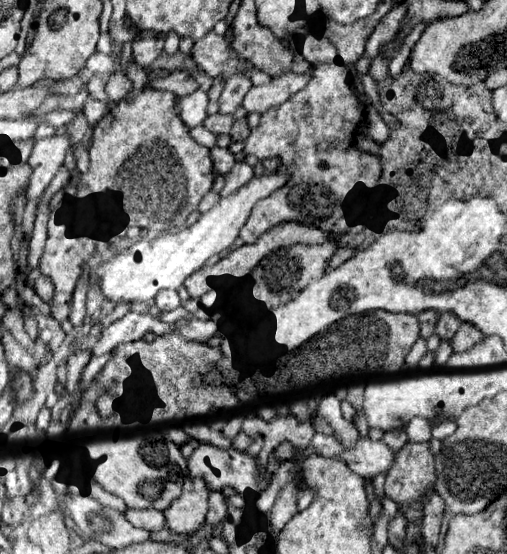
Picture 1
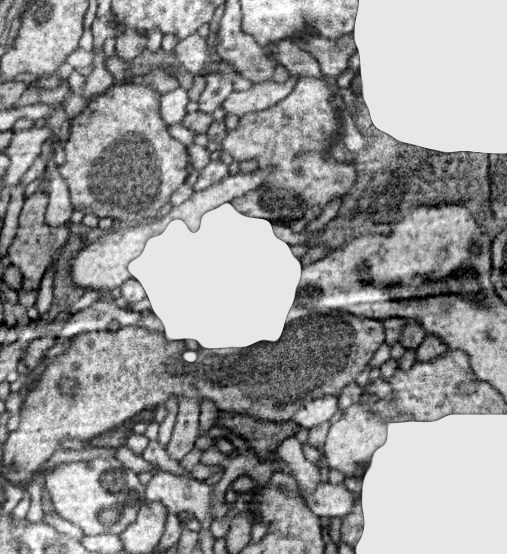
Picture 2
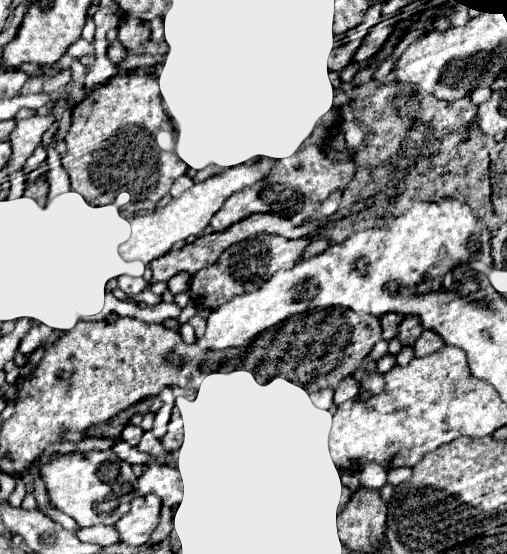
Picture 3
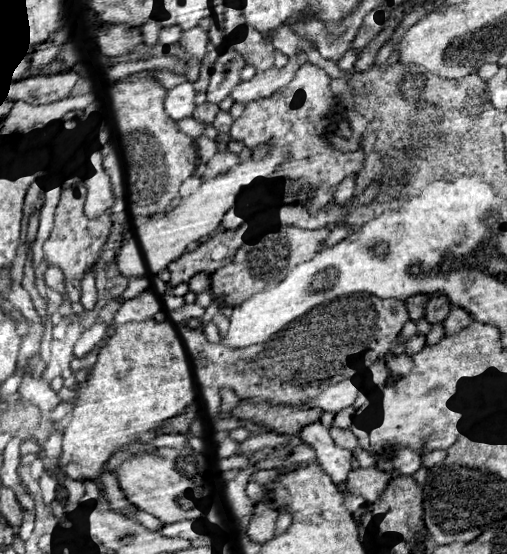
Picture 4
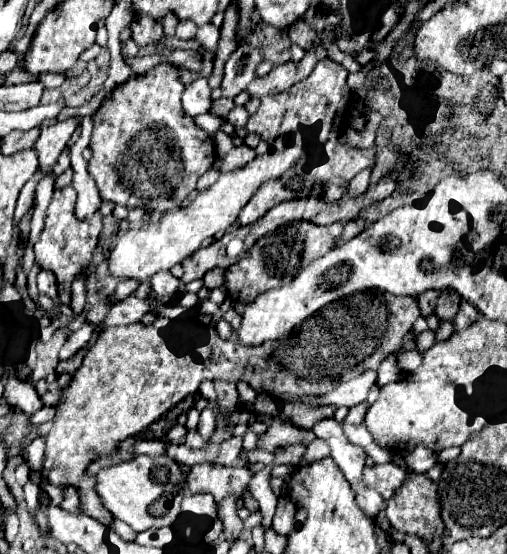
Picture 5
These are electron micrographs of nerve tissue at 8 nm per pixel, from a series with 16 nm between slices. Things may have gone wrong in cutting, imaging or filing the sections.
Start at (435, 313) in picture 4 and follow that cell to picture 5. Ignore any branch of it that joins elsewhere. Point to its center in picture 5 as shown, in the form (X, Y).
(450, 300)

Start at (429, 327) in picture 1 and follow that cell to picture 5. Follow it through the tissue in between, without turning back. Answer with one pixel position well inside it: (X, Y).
(428, 302)

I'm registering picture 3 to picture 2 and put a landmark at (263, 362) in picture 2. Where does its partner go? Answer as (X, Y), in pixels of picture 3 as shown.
(260, 356)

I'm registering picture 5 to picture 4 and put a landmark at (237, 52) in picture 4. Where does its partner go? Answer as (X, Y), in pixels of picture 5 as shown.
(251, 48)

